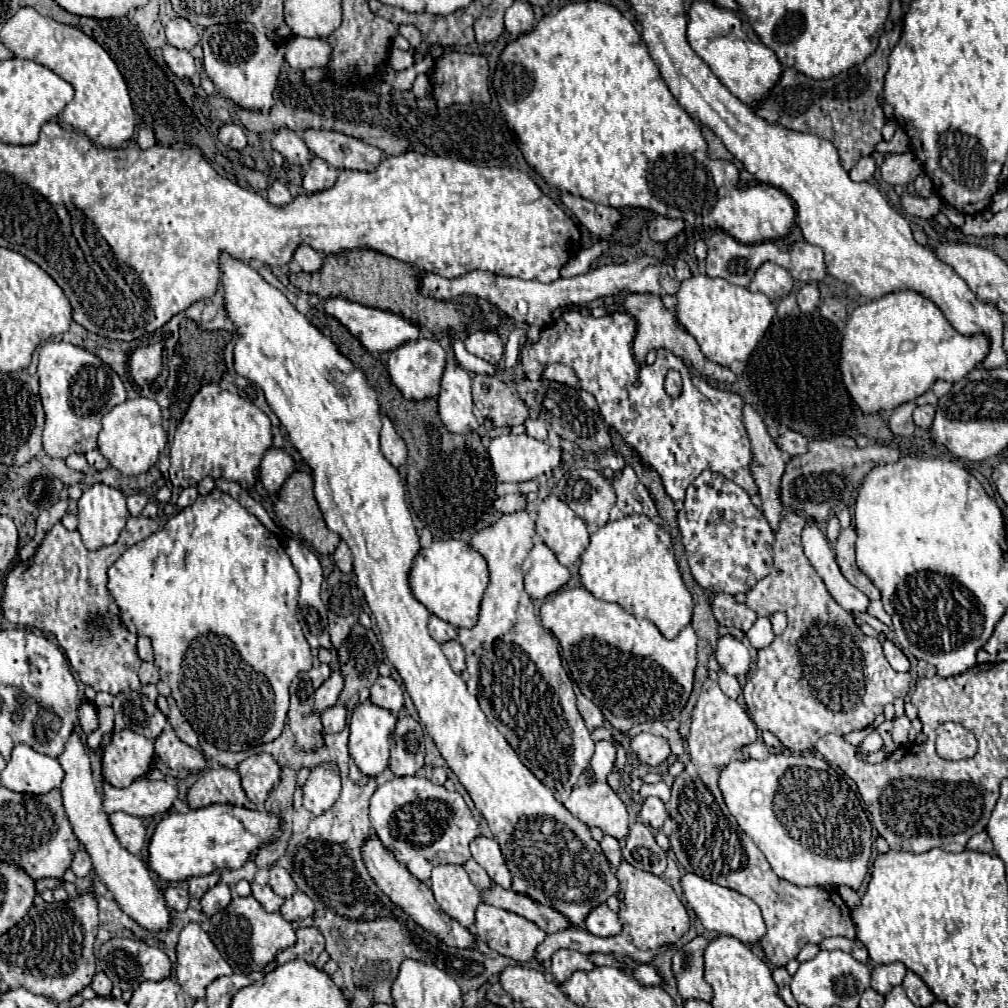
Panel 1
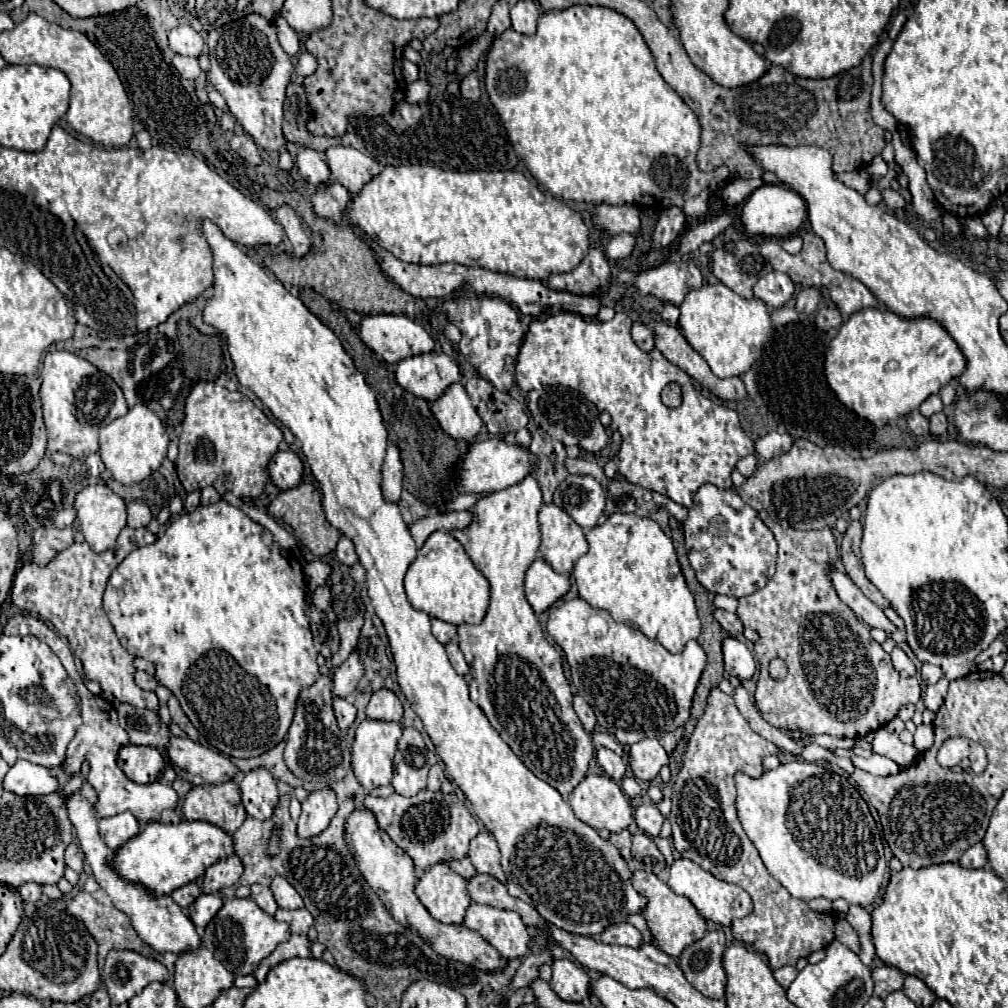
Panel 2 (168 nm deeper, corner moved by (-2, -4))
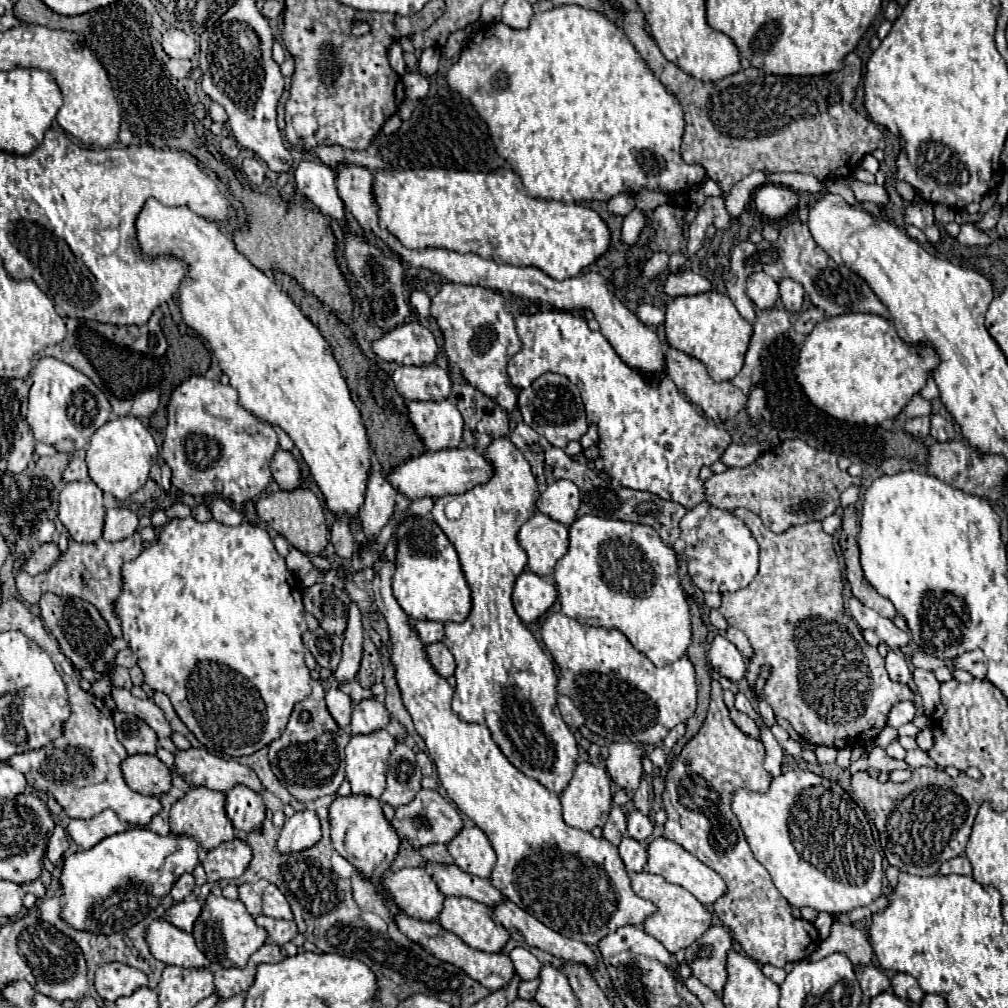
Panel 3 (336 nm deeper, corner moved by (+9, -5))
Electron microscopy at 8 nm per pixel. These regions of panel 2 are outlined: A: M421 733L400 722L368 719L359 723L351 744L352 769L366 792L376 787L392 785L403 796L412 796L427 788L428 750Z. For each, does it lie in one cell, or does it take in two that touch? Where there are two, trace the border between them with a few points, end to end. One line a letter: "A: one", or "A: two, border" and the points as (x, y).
A: two, border (403, 726), (392, 759), (390, 784)

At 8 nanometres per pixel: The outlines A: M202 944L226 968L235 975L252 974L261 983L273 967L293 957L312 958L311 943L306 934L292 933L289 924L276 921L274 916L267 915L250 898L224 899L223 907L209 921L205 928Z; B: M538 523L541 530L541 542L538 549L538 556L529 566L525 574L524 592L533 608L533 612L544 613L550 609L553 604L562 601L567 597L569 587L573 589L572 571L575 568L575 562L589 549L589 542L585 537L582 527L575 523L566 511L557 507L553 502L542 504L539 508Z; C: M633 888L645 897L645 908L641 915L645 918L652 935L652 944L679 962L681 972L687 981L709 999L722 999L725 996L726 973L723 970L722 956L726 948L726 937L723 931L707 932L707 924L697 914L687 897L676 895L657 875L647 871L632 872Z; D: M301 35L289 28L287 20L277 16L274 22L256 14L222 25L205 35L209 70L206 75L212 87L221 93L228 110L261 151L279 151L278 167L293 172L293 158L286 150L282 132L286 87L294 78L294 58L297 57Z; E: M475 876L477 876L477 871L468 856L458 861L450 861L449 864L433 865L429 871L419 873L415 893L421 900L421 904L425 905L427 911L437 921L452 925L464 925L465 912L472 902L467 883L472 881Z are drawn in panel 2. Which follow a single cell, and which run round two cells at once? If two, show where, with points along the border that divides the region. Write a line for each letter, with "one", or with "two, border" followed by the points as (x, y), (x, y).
A: two, border (292, 933), (288, 939), (281, 942), (254, 969), (252, 974)
B: two, border (539, 555), (558, 572), (571, 577)
C: two, border (707, 933), (691, 942), (677, 956), (678, 959)
D: two, border (274, 22), (280, 46), (289, 55), (294, 57)
E: two, border (448, 866), (458, 874), (467, 882)

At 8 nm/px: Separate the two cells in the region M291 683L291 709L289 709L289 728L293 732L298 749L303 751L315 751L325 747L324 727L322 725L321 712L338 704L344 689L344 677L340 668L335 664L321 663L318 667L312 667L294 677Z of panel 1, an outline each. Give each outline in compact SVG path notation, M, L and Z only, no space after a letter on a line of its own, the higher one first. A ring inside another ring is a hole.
M321 663L318 667L312 667L302 673L299 673L293 683L291 683L291 709L289 709L289 728L293 732L295 743L298 749L303 751L315 751L325 747L324 727L322 719L314 708L314 694L322 683L331 676L332 665Z
M335 664L332 667L331 676L315 691L314 708L315 712L321 714L325 709L338 704L341 693L344 689L344 677L340 668Z

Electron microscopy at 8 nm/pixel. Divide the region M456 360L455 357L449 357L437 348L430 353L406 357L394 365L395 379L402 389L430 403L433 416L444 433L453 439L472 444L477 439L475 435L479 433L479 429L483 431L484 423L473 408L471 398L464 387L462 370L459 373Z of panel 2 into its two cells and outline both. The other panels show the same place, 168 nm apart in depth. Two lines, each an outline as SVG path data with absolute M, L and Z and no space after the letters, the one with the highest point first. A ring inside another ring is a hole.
M437 348L430 353L406 357L394 365L395 379L414 397L434 403L449 385L463 381L463 373L462 370L459 373L456 360Z
M464 381L449 385L441 397L430 403L430 408L441 429L453 439L472 444L479 429L484 429L483 420L473 408Z

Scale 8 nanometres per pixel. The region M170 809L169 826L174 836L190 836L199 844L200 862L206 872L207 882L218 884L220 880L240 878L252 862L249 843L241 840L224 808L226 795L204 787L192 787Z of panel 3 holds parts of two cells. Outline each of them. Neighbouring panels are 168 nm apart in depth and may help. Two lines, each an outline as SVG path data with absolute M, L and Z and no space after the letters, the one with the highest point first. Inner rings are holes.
M192 787L182 799L176 801L170 809L169 826L174 836L190 836L199 844L200 852L214 850L222 842L230 841L237 836L232 822L226 816L224 808L226 795L204 787Z
M237 835L214 850L202 853L200 862L206 872L207 882L218 884L220 880L240 878L252 862L252 857L249 843Z

